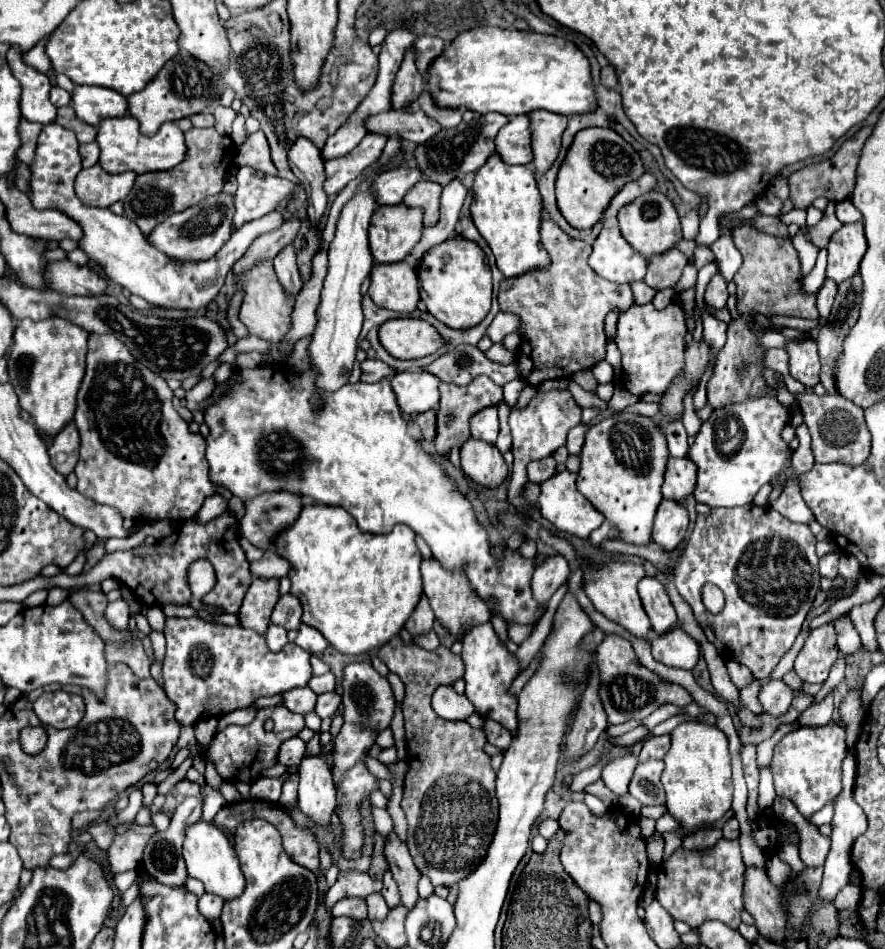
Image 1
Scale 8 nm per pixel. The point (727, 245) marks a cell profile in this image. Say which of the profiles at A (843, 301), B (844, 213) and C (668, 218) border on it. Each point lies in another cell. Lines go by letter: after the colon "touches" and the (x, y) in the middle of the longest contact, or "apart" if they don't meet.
A: apart
B: apart
C: apart

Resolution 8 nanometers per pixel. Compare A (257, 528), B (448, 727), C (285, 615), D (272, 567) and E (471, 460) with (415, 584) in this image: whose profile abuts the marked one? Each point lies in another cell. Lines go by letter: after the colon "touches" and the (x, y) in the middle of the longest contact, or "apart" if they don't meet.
A: touches (286, 528)
B: touches (386, 643)
C: touches (301, 605)
D: touches (285, 559)
E: apart

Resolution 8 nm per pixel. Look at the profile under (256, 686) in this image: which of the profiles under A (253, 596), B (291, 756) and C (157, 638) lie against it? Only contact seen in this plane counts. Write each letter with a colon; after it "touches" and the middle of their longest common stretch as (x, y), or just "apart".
A: touches (252, 629)
B: apart
C: touches (164, 646)

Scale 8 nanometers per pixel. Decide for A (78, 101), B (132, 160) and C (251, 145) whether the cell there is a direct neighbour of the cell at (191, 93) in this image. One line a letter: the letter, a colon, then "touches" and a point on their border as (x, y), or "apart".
A: touches (127, 104)
B: touches (139, 128)
C: apart

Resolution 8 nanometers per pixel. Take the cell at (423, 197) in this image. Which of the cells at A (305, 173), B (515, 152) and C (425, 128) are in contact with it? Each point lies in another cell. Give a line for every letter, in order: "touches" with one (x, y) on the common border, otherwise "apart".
A: apart
B: apart
C: apart

